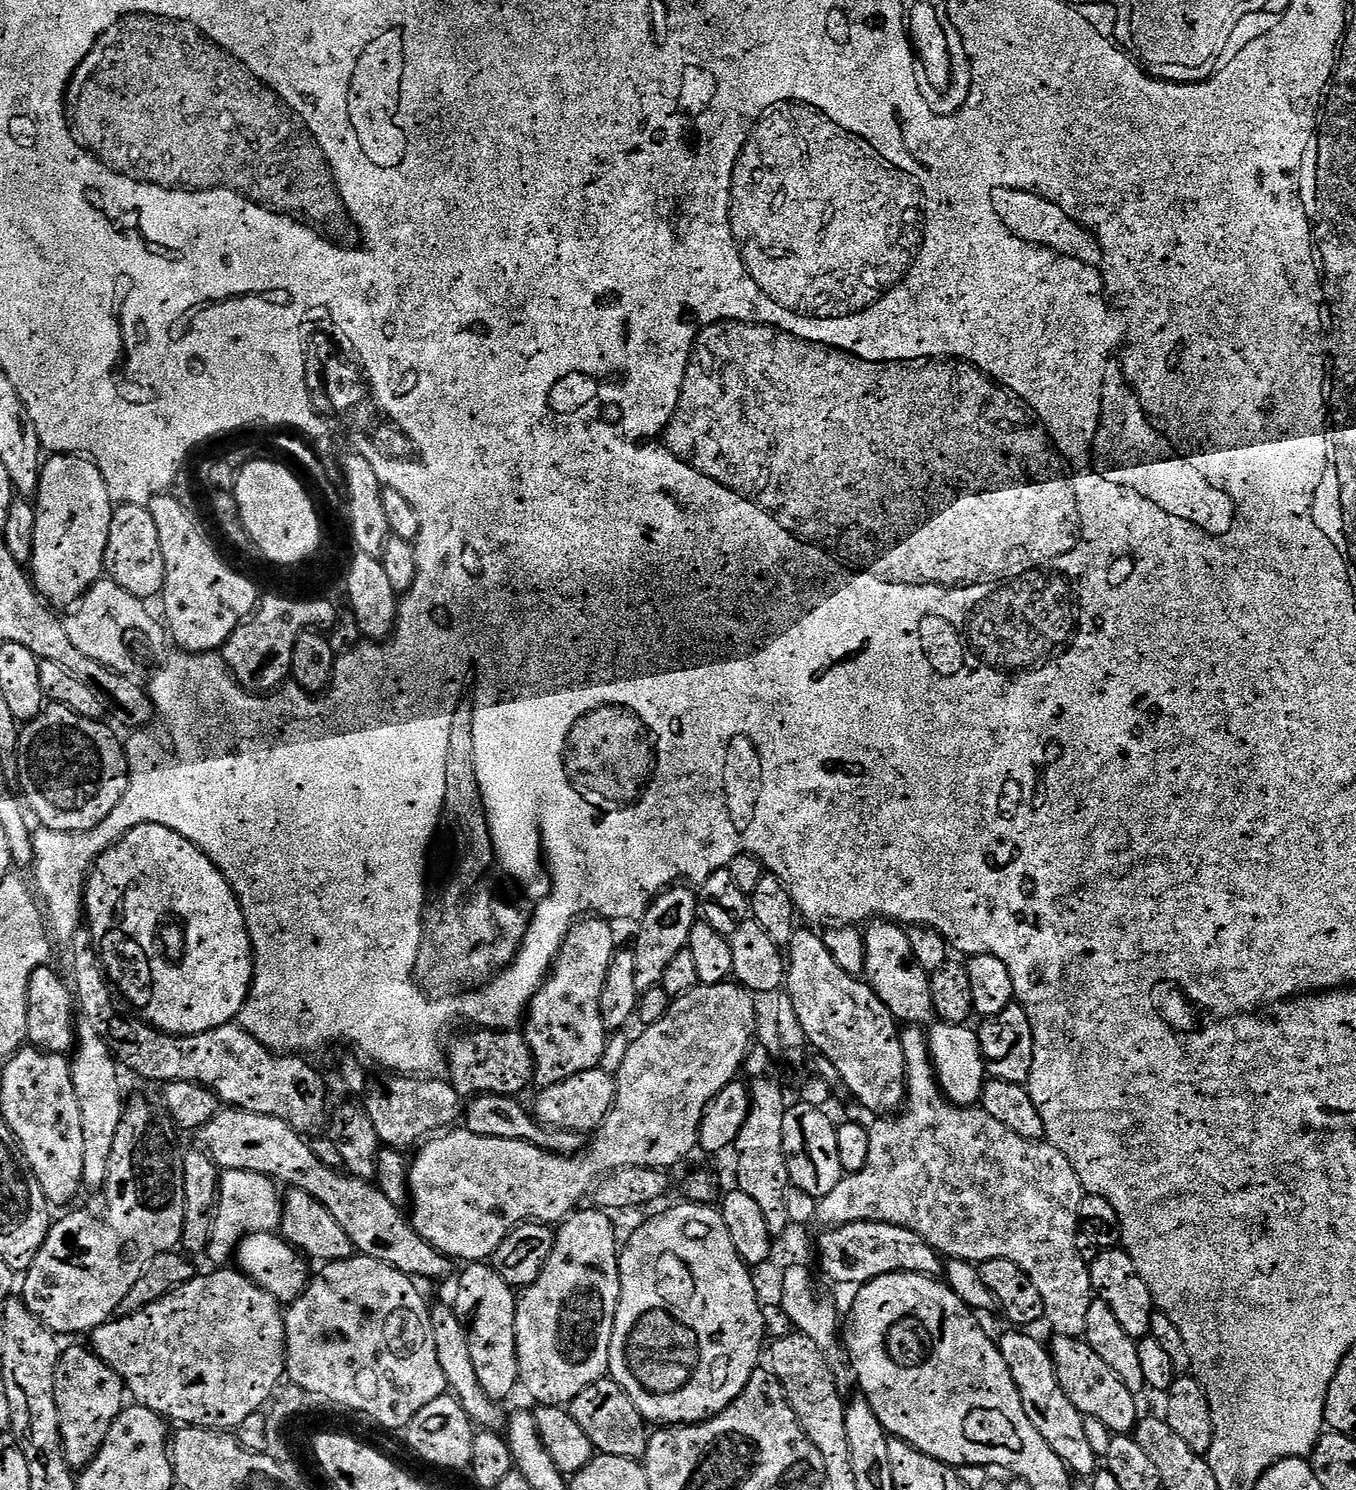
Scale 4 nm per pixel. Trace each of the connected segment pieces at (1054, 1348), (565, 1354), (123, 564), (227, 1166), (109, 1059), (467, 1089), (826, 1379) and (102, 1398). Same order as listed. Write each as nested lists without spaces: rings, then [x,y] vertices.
[[[1058,1336],[1052,1344],[1050,1342],[1050,1351],[1052,1360],[1058,1374],[1058,1382],[1074,1402],[1074,1406],[1089,1421],[1097,1420],[1104,1428],[1109,1428],[1112,1434],[1128,1434],[1135,1429],[1138,1423],[1136,1416],[1137,1397],[1110,1370],[1110,1366],[1089,1346],[1085,1339],[1072,1338],[1070,1336]]]
[[[594,1206],[571,1213],[559,1225],[555,1246],[543,1274],[517,1295],[515,1336],[520,1384],[541,1405],[565,1407],[582,1390],[605,1379],[609,1373],[610,1342],[621,1309],[621,1270],[620,1242],[617,1242],[614,1224],[607,1216],[603,1209]]]
[[[132,506],[125,507],[123,511],[124,517],[121,520],[119,517],[118,526],[113,527],[108,539],[108,549],[104,555],[106,568],[111,579],[120,587],[134,594],[138,599],[148,602],[151,601],[151,596],[159,597],[165,591],[170,568],[164,563],[160,534],[151,515]]]
[[[228,1106],[202,1125],[198,1136],[202,1148],[220,1170],[257,1172],[281,1185],[300,1188],[313,1196],[319,1204],[326,1206],[326,1210],[330,1210],[334,1222],[342,1226],[359,1255],[386,1262],[399,1272],[421,1281],[436,1280],[447,1274],[449,1257],[426,1242],[426,1238],[412,1227],[409,1217],[394,1202],[390,1202],[375,1183],[360,1180],[339,1167],[320,1161],[312,1144],[286,1122]]]
[[[84,1018],[74,1028],[74,1051],[70,1056],[72,1066],[72,1081],[74,1094],[78,1094],[78,1110],[82,1110],[82,1162],[84,1163],[83,1187],[99,1193],[106,1182],[106,1168],[110,1159],[110,1150],[113,1149],[114,1134],[122,1120],[125,1110],[125,1101],[120,1101],[120,1076],[116,1073],[118,1061],[101,1029],[93,1021]]]
[[[477,1027],[460,1036],[446,1048],[447,1079],[462,1098],[475,1098],[481,1093],[519,1097],[533,1083],[536,1062],[525,1033],[520,1030],[499,1031]]]
[[[797,1330],[792,1334],[793,1336],[780,1336],[773,1342],[772,1364],[770,1364],[771,1373],[780,1380],[784,1388],[786,1404],[796,1412],[801,1429],[843,1429],[846,1400],[840,1397],[840,1388],[836,1385],[837,1373],[810,1337]]]
[[[65,1347],[55,1370],[59,1432],[63,1438],[64,1457],[74,1470],[87,1468],[90,1461],[97,1456],[110,1426],[126,1404],[126,1389],[120,1375],[100,1359],[95,1351],[85,1348]]]

